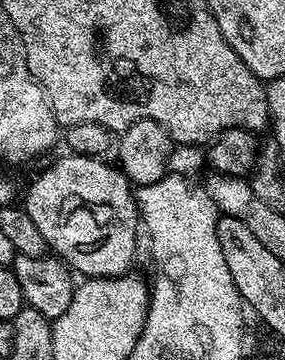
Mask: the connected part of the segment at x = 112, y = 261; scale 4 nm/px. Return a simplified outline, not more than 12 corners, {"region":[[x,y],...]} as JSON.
{"region":[[66,154],[25,207],[80,277],[132,271],[141,221],[114,163]]}

